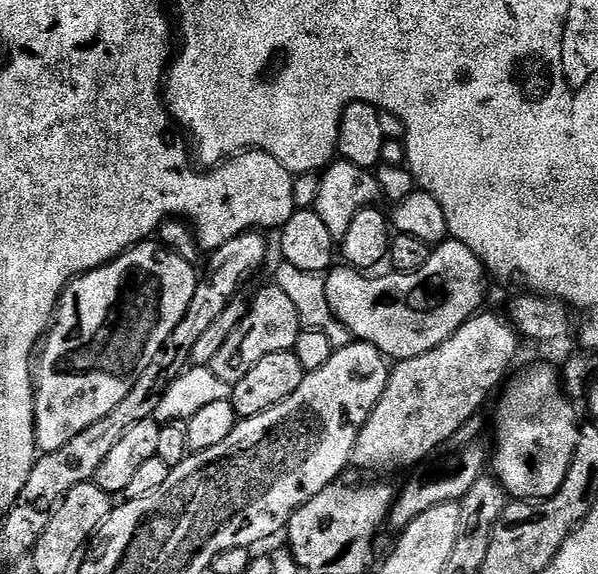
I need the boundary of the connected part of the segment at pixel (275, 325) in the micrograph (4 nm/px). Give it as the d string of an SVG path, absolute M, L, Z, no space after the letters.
M275 283L269 284L269 289L260 289L256 298L250 301L248 313L234 327L230 339L222 343L222 351L214 355L210 368L222 383L232 386L238 383L248 372L250 367L255 367L266 355L274 355L274 351L295 350L298 335L301 331L300 316L294 307L294 302L286 295L286 291L279 289Z

